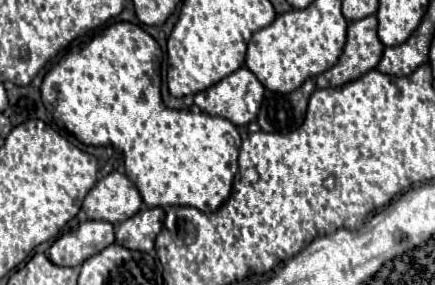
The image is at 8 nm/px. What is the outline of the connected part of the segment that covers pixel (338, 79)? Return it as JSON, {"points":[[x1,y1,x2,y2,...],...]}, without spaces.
{"points":[[377,16,351,22,347,28,347,44,339,62,317,76,317,86,335,88,357,80,365,72,377,68,383,48,385,46,377,36]]}

